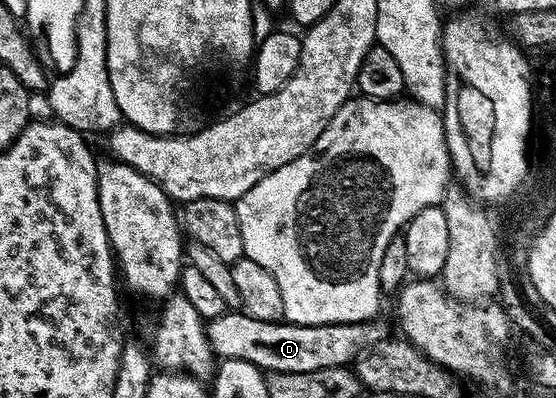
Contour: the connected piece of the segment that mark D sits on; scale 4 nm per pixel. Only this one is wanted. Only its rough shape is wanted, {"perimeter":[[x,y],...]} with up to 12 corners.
{"perimeter":[[226,312],[217,359],[261,372],[351,367],[389,337],[380,320],[303,326]]}

